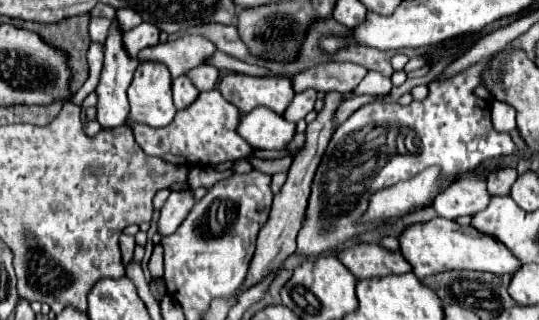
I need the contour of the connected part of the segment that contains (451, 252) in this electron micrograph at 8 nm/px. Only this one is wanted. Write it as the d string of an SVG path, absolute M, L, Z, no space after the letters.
M435 217L427 223L409 225L399 237L399 245L403 257L411 263L413 273L421 281L429 275L437 275L443 271L469 269L469 271L487 271L493 275L505 275L505 273L513 275L521 267L521 263L509 253L509 249L503 247L503 243L499 243L495 237L479 233L469 225L467 227L457 225L455 221L443 217Z

